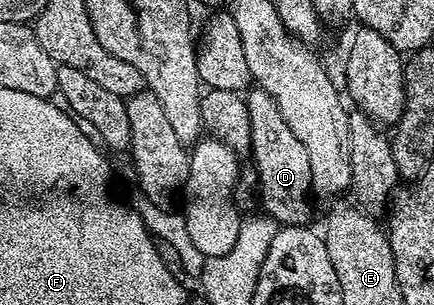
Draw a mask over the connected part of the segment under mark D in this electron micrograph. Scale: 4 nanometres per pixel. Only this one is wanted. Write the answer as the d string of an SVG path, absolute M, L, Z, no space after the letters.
M254 87L245 94L248 115L251 117L251 147L253 171L257 177L257 196L265 216L273 217L282 225L306 225L310 217L310 164L304 143L292 135L292 127L284 123L284 115L265 89Z

